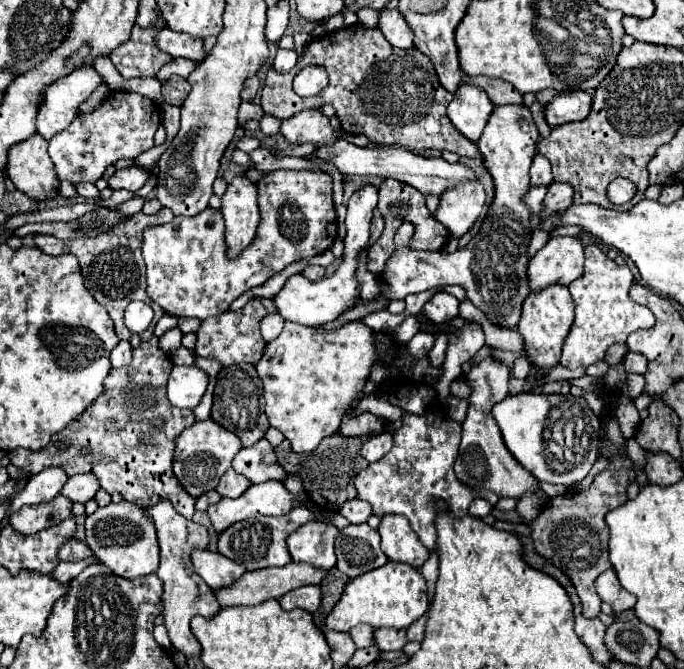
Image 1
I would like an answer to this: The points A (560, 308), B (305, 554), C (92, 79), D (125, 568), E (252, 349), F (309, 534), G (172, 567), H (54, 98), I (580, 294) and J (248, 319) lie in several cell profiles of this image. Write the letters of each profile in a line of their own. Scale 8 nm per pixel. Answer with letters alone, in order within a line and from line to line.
A
B F
C H
D
E J
G
I

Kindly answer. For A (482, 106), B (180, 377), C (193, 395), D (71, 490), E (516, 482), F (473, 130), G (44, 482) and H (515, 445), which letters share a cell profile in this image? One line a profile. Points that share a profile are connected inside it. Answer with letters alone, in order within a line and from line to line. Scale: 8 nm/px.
A F
B C
D
E
G
H

